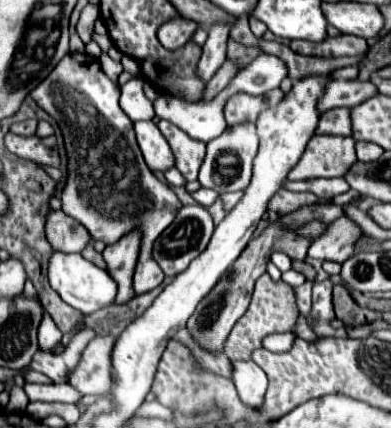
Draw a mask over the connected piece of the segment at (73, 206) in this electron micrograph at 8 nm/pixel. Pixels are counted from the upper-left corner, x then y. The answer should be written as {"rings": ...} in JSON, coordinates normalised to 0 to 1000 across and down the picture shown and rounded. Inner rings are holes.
{"rings":[[[174,126],[77,224],[148,285],[164,318],[174,407],[153,458],[159,491],[199,514],[240,561],[261,561],[266,570],[297,570],[343,533],[363,542],[340,673],[348,687],[394,678],[414,664],[419,636],[389,607],[384,584],[414,537],[440,523],[465,472],[425,425],[409,425],[373,393],[348,336],[343,290],[302,243],[302,206],[261,168],[251,140],[225,126]]]}

